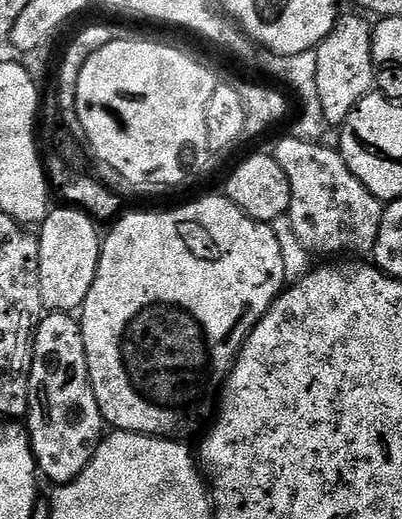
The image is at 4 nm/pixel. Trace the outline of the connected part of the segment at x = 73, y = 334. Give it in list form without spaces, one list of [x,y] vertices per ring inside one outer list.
[[[49,312],[41,317],[32,346],[32,373],[28,376],[28,416],[26,428],[32,438],[32,453],[41,474],[56,481],[57,486],[75,481],[96,454],[96,449],[106,436],[106,422],[94,395],[92,380],[88,374],[88,360],[84,346],[84,333],[80,322],[71,313]]]

